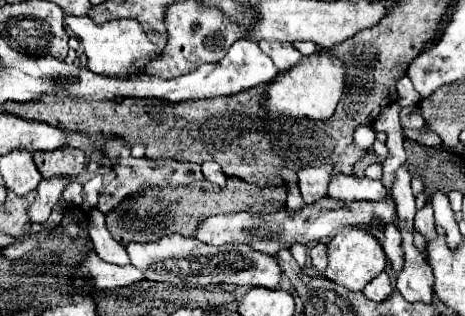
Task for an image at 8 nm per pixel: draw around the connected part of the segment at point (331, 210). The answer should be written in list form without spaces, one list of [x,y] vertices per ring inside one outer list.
[[[329,197],[319,199],[313,205],[305,205],[299,211],[289,211],[287,207],[281,207],[273,213],[251,213],[251,211],[239,211],[239,213],[227,213],[227,215],[213,215],[205,219],[195,229],[195,239],[207,243],[207,245],[249,245],[259,253],[275,255],[281,249],[289,249],[295,243],[311,243],[319,241],[323,237],[329,237],[337,231],[339,225],[359,225],[359,227],[375,227],[373,217],[379,217],[383,223],[391,223],[395,215],[395,203],[389,197],[387,201],[337,201]]]

